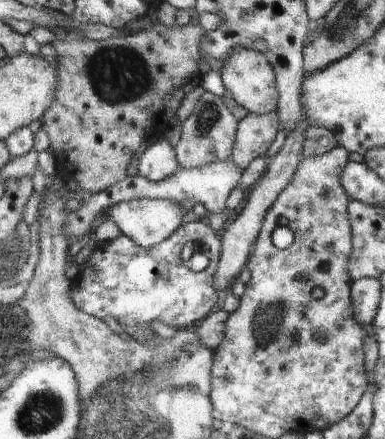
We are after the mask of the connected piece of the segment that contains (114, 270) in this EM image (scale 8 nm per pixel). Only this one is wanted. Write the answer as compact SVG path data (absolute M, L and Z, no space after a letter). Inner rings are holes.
M202 220L181 225L168 239L148 249L136 245L129 237L122 234L115 240L97 243L84 263L84 271L72 281L70 297L80 311L101 320L106 316L113 317L121 327L149 327L149 322L160 321L176 330L192 329L215 311L223 298L214 289L214 275L216 275L220 254L220 234L215 233L212 227ZM187 244L202 249L208 255L209 265L204 270L194 272L183 262L180 251Z

